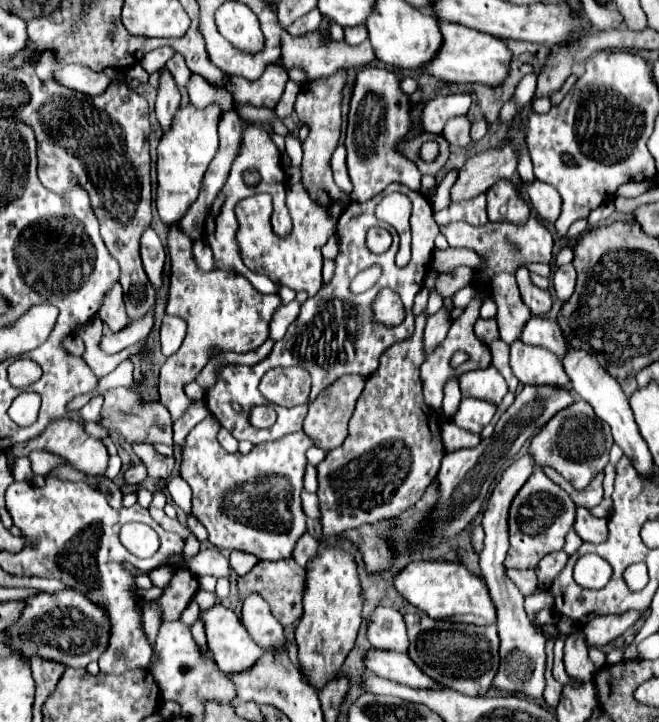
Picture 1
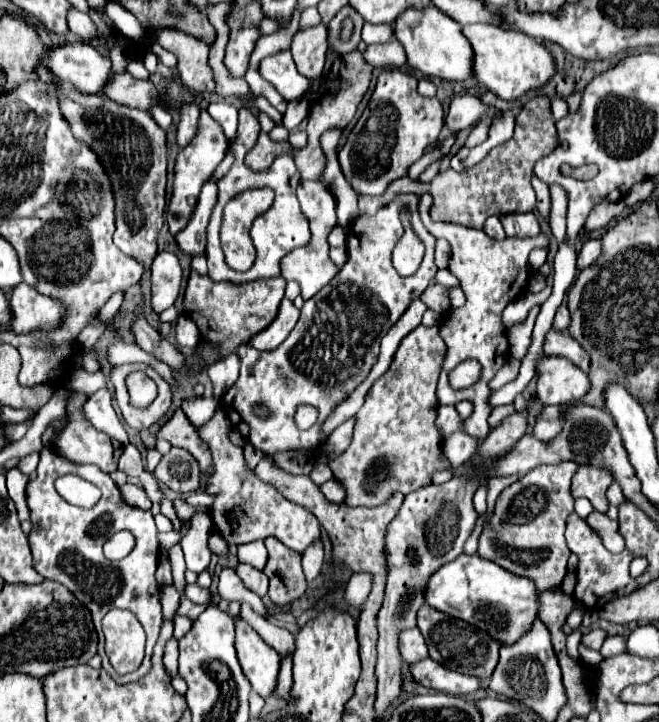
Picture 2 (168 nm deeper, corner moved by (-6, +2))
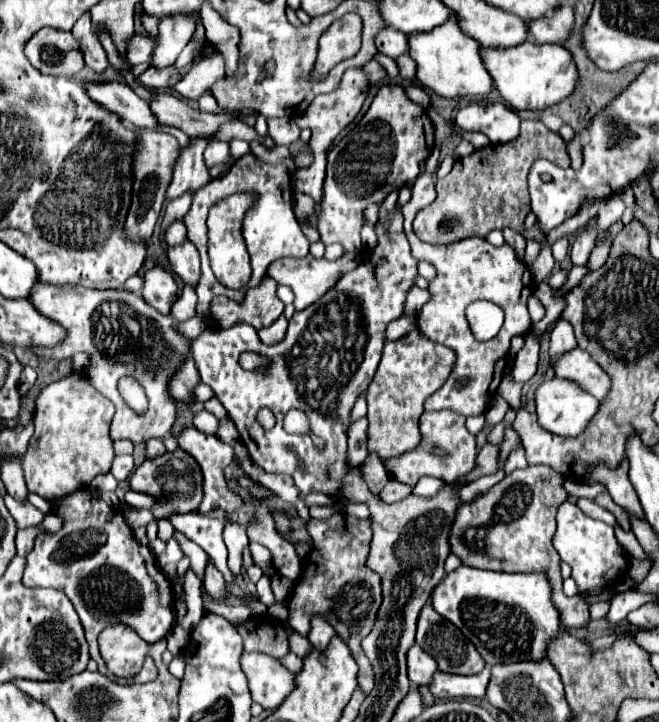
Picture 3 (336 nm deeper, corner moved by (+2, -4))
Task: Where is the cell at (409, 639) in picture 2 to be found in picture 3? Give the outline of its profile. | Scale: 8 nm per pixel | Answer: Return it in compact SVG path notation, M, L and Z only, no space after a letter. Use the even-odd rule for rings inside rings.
M414 645L408 651L408 677L414 685L428 685L436 671L438 671L438 663L418 645Z

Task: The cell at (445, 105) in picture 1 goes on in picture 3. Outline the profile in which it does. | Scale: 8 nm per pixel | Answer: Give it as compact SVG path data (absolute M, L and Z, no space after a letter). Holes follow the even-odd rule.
M490 103L490 105L466 105L456 115L456 125L462 131L480 131L490 137L492 143L506 143L518 137L520 133L520 115L504 105L504 103Z

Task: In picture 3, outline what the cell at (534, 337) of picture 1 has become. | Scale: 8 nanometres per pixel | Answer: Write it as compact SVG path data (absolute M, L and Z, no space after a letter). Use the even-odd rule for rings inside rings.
M574 349L562 355L558 361L554 361L552 369L556 371L556 377L576 383L580 389L596 397L598 403L604 401L610 391L608 373L598 363L594 363L594 359L582 349Z

